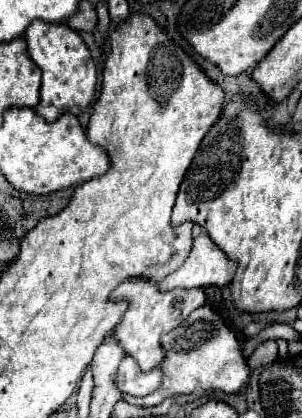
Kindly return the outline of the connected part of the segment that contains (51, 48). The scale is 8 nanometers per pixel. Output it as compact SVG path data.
M32 23L24 37L32 61L42 69L40 103L36 113L46 121L56 121L64 113L80 115L96 95L96 65L82 37L64 23Z

